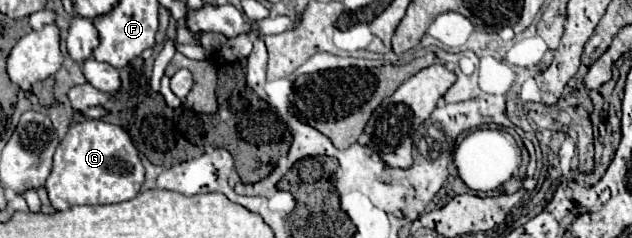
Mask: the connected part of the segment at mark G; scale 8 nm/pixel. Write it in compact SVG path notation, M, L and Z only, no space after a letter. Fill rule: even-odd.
M85 120L71 124L57 146L53 170L47 178L47 194L55 210L69 210L79 204L117 204L139 194L145 180L145 168L125 128Z

